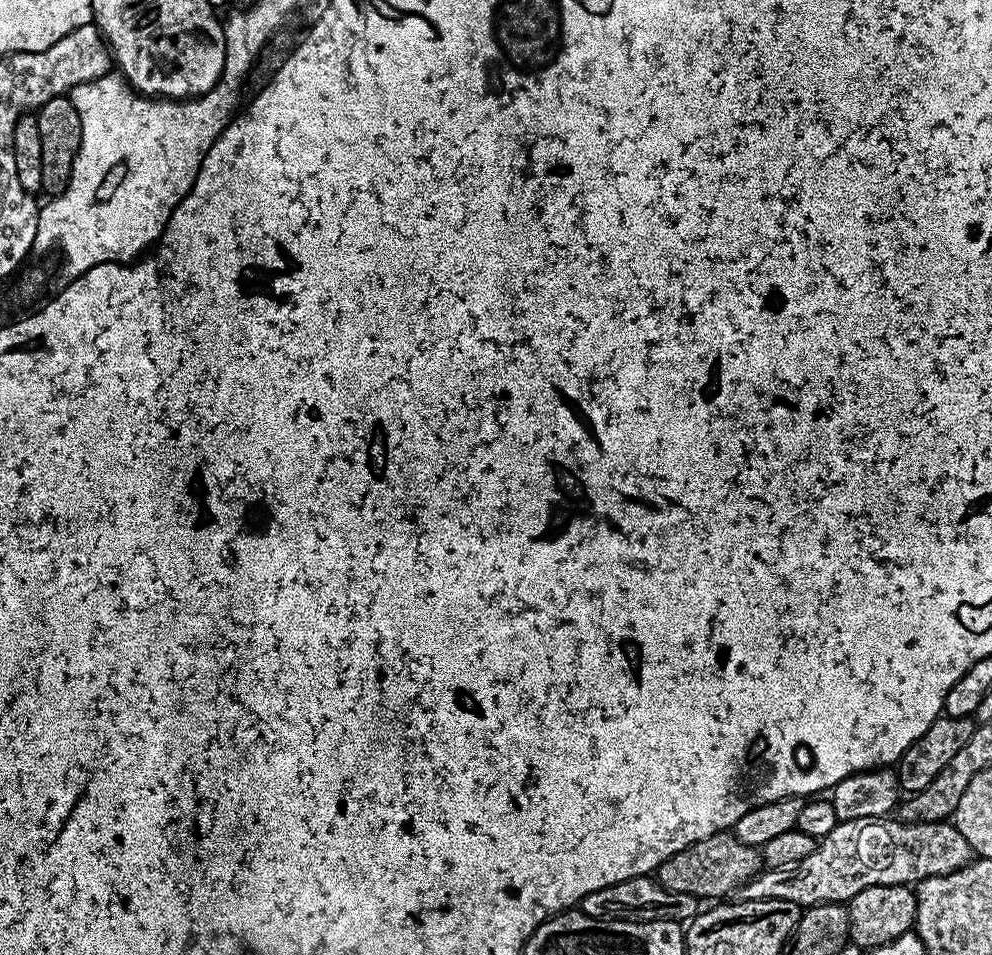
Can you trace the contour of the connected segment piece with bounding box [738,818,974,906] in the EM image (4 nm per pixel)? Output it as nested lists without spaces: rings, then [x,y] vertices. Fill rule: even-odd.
[[[899,818],[842,820],[836,823],[834,830],[830,830],[830,834],[826,834],[824,839],[817,843],[816,849],[808,857],[797,864],[782,866],[780,869],[765,867],[760,875],[742,885],[738,890],[738,896],[746,902],[785,900],[801,906],[844,904],[852,900],[854,894],[870,886],[898,886],[899,884],[915,886],[926,878],[934,878],[938,874],[950,874],[961,866],[971,863],[973,856],[972,847],[962,838],[962,834],[952,822],[905,824]]]

